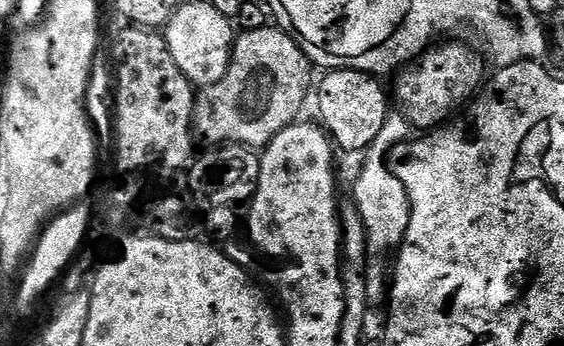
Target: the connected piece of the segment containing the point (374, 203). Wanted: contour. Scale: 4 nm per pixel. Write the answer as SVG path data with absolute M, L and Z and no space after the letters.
M401 115L387 116L384 127L380 127L380 135L370 144L365 154L366 162L362 165L362 174L354 185L352 203L360 211L360 219L364 219L364 227L368 235L369 261L366 266L366 294L371 306L385 302L388 297L388 269L382 256L393 254L401 246L410 222L410 200L408 191L388 164L388 154L396 145L403 144L411 136L412 126Z

